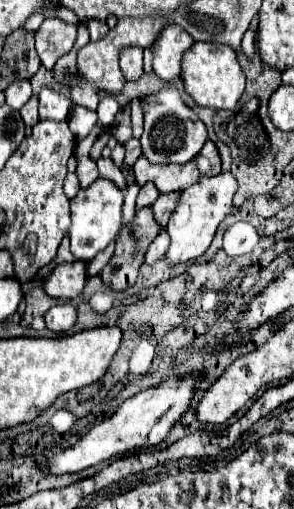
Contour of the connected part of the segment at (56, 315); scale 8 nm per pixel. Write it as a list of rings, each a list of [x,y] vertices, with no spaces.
[[[69,303],[63,305],[55,305],[45,313],[45,323],[47,329],[51,329],[53,333],[65,333],[69,331],[77,321],[77,309]]]

